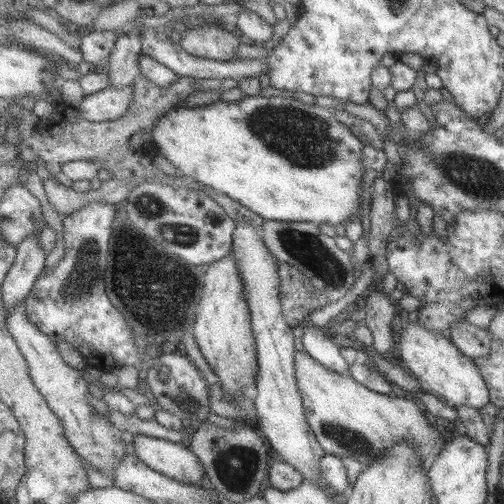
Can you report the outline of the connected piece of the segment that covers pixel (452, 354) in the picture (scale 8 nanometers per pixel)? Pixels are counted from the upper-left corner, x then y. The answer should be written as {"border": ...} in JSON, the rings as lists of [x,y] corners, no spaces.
{"border":[[[421,322],[407,324],[400,331],[400,359],[405,368],[426,384],[435,396],[447,402],[453,408],[463,405],[477,409],[487,406],[490,399],[490,388],[483,379],[477,364],[443,334],[428,330]]]}

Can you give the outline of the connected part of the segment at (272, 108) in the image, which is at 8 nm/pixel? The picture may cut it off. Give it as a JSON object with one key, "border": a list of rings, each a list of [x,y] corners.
{"border":[[[263,94],[257,96],[242,97],[237,102],[216,102],[215,104],[202,106],[182,106],[182,103],[168,113],[161,115],[159,123],[155,125],[152,132],[152,143],[156,145],[158,153],[171,160],[178,170],[185,176],[199,180],[205,186],[211,186],[219,192],[225,193],[237,202],[243,204],[253,212],[263,216],[265,220],[278,220],[287,222],[310,222],[315,224],[337,224],[346,225],[353,217],[361,219],[361,184],[363,184],[363,149],[362,139],[332,113],[331,108],[305,104],[301,100],[292,97],[272,96],[265,97]]]}

